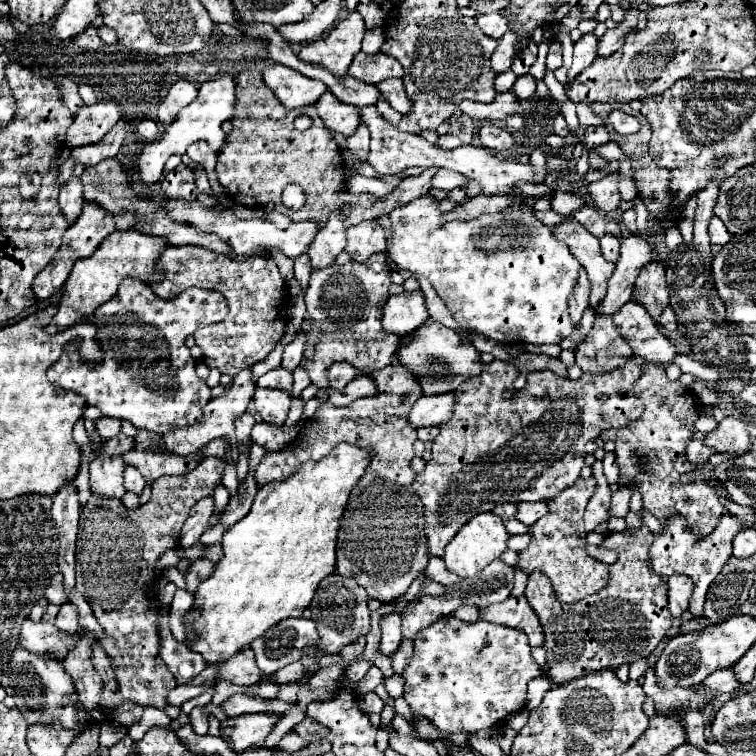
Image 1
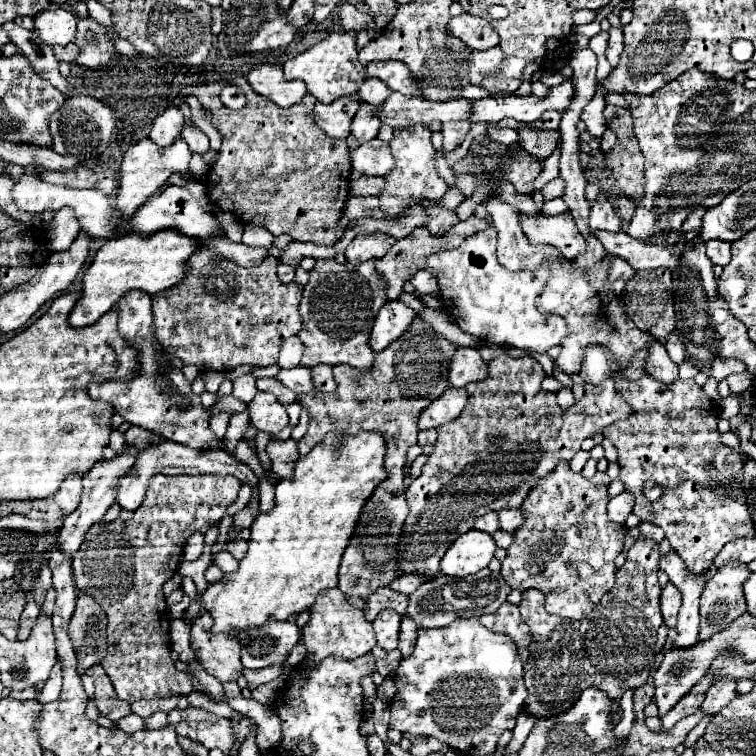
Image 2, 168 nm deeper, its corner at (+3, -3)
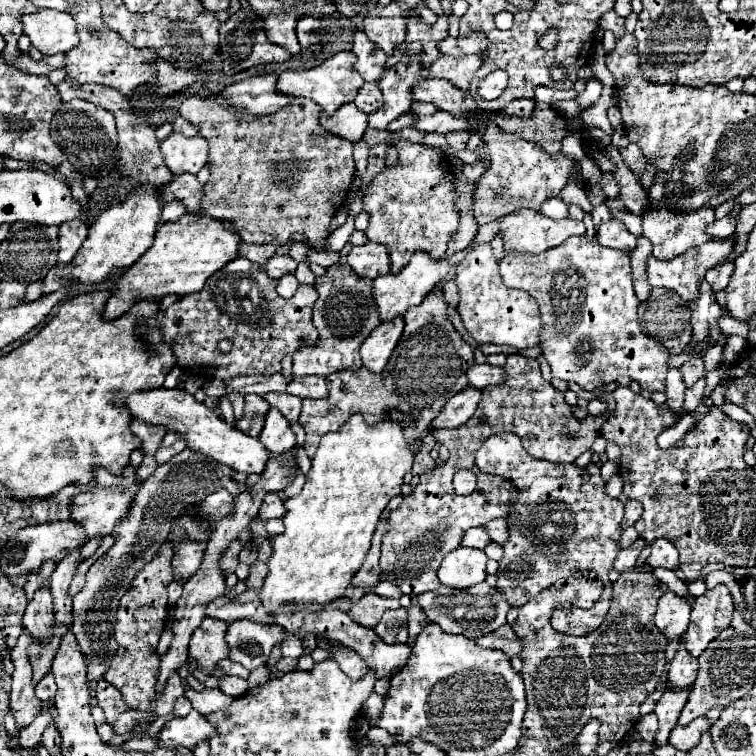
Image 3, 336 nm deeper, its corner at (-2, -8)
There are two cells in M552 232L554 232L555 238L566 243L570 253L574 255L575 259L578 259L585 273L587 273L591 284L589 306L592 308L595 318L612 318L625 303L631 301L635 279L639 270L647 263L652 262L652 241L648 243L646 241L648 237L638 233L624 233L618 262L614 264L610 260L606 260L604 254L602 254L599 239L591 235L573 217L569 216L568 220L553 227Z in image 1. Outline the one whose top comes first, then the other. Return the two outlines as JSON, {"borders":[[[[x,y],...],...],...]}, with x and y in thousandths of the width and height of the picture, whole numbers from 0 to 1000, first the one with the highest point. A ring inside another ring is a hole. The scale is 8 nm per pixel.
{"borders":[[[[753,286],[730,302],[733,312],[749,321],[754,335],[765,343],[767,351],[776,361],[782,376],[779,405],[792,405],[803,386],[804,369],[812,362],[815,351],[802,344],[796,336],[792,316],[772,303],[762,290]]],[[[825,308],[817,347],[813,349],[812,362],[804,369],[800,393],[798,393],[792,405],[782,406],[787,421],[810,421],[827,401],[835,398],[840,369],[844,365],[845,357],[856,351],[856,348],[862,347],[862,319],[857,321],[854,316],[857,313],[844,308]]]]}

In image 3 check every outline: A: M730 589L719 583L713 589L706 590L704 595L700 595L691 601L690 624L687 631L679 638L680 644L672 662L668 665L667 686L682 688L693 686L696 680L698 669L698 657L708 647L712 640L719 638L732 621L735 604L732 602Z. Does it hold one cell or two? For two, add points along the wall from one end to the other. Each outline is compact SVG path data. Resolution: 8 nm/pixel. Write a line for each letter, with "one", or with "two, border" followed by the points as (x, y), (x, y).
A: two, border (681, 637), (686, 643), (686, 648), (696, 658)

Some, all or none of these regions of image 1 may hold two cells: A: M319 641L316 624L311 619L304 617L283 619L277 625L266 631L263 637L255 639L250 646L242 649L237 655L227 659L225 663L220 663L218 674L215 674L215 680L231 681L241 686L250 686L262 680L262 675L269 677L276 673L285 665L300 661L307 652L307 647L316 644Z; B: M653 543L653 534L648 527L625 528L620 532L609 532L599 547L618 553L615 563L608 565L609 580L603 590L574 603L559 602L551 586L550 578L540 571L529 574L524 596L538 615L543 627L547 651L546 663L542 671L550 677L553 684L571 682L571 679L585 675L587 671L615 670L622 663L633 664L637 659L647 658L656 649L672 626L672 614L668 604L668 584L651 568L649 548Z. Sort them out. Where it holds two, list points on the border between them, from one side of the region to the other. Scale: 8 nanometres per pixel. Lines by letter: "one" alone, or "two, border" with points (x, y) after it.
A: two, border (249, 647), (253, 651), (255, 663), (262, 674)
B: one

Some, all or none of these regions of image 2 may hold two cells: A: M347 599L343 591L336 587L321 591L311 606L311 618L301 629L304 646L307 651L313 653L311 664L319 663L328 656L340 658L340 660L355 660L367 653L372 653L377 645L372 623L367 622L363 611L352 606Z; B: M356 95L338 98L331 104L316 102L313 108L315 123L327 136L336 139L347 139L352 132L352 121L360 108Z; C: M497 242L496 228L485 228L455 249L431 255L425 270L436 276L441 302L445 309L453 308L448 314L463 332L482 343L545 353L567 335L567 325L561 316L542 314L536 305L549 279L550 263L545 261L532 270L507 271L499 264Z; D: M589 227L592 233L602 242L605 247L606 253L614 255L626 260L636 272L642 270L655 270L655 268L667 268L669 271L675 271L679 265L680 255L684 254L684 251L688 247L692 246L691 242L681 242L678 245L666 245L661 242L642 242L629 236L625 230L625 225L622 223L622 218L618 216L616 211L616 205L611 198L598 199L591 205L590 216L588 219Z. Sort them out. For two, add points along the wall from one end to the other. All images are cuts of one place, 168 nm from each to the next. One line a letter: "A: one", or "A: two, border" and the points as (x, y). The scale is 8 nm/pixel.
A: one
B: one
C: one
D: two, border (624, 230), (614, 232), (595, 229), (592, 231)

